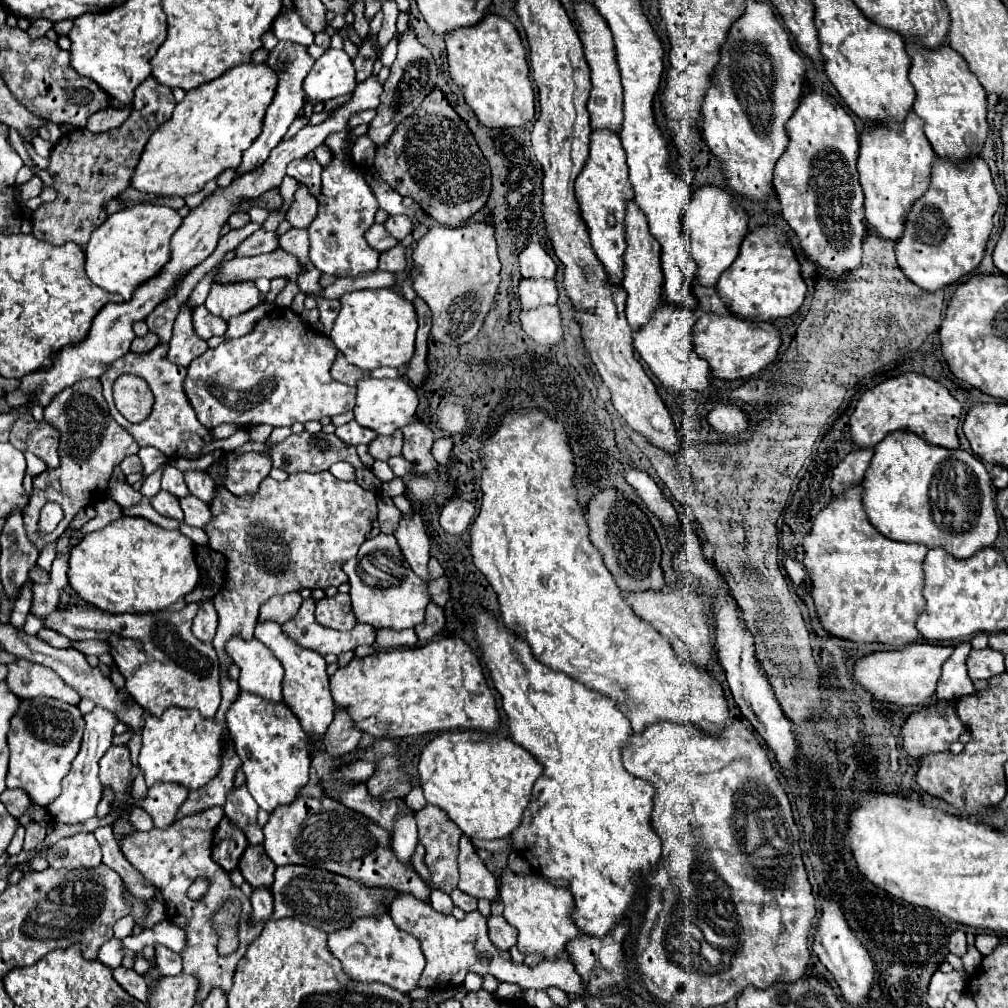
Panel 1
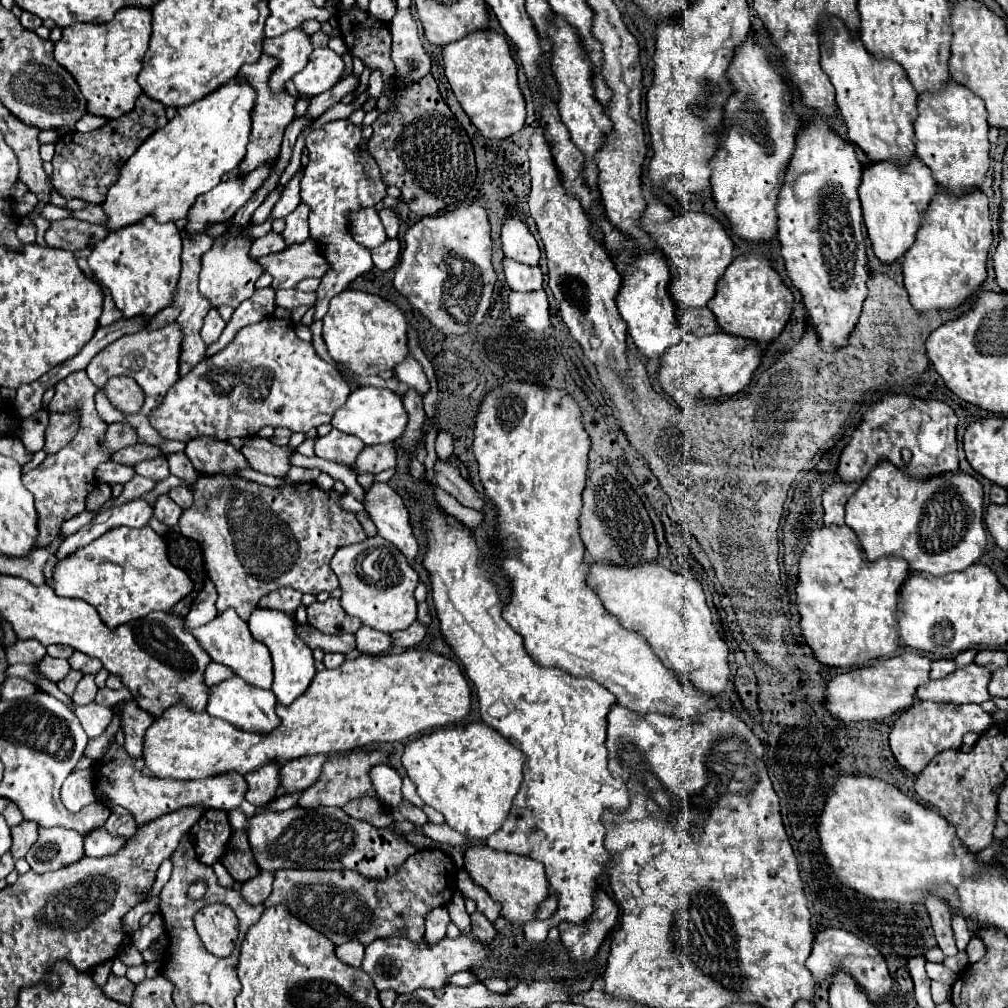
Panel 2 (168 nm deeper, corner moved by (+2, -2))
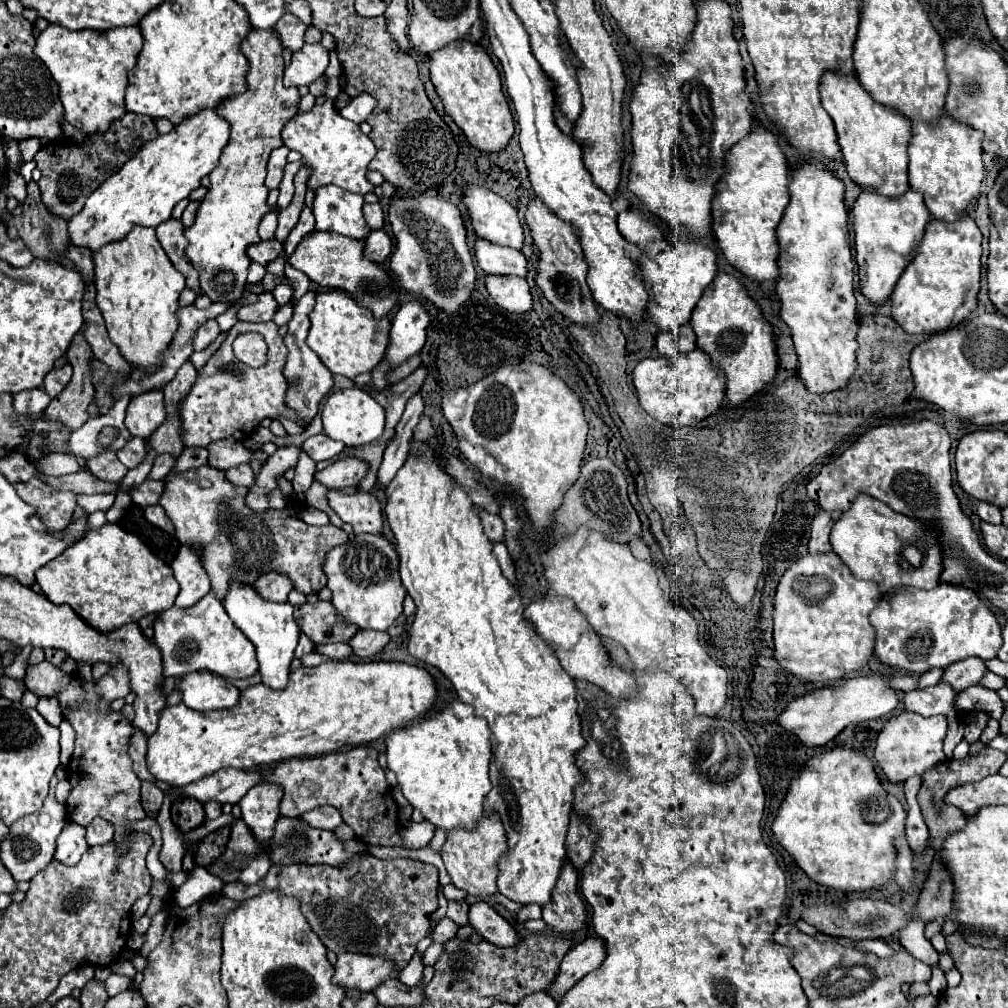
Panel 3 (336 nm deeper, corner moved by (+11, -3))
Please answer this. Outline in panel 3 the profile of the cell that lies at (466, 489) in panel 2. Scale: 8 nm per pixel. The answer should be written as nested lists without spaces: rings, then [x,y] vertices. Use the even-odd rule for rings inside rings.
[[[482,509],[480,511],[480,519],[482,519],[482,525],[484,525],[484,533],[490,541],[502,541],[504,539],[504,521],[498,517],[498,515],[488,515],[484,513]]]

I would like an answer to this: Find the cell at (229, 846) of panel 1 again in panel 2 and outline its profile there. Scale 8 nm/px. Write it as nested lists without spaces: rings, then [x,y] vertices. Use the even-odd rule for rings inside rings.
[[[209,810],[201,820],[191,828],[191,838],[195,836],[197,858],[213,866],[225,856],[225,848],[231,838],[231,824],[225,810]]]

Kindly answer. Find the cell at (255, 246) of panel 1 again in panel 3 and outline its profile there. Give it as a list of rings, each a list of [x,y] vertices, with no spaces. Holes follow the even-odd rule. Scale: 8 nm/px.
[[[272,239],[272,241],[260,241],[256,245],[250,245],[248,249],[248,257],[260,265],[268,265],[272,263],[278,255],[282,253],[282,243]]]

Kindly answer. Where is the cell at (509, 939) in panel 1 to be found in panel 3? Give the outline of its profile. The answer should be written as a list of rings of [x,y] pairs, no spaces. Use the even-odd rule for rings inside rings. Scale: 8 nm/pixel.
[[[448,901],[446,915],[456,925],[468,925],[468,903],[466,901]]]

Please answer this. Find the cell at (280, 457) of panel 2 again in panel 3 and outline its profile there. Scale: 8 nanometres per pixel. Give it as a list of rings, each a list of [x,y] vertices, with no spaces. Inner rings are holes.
[[[238,465],[238,467],[226,469],[224,475],[226,475],[226,479],[228,479],[230,483],[234,483],[234,485],[242,485],[242,487],[252,485],[252,477],[254,477],[254,475],[252,475],[252,469],[250,469],[248,465]]]

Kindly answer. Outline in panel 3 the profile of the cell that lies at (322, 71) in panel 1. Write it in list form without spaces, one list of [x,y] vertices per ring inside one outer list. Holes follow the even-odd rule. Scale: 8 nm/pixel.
[[[304,43],[302,49],[292,53],[290,65],[284,69],[284,85],[300,87],[310,85],[324,75],[328,67],[328,51],[320,43]]]

